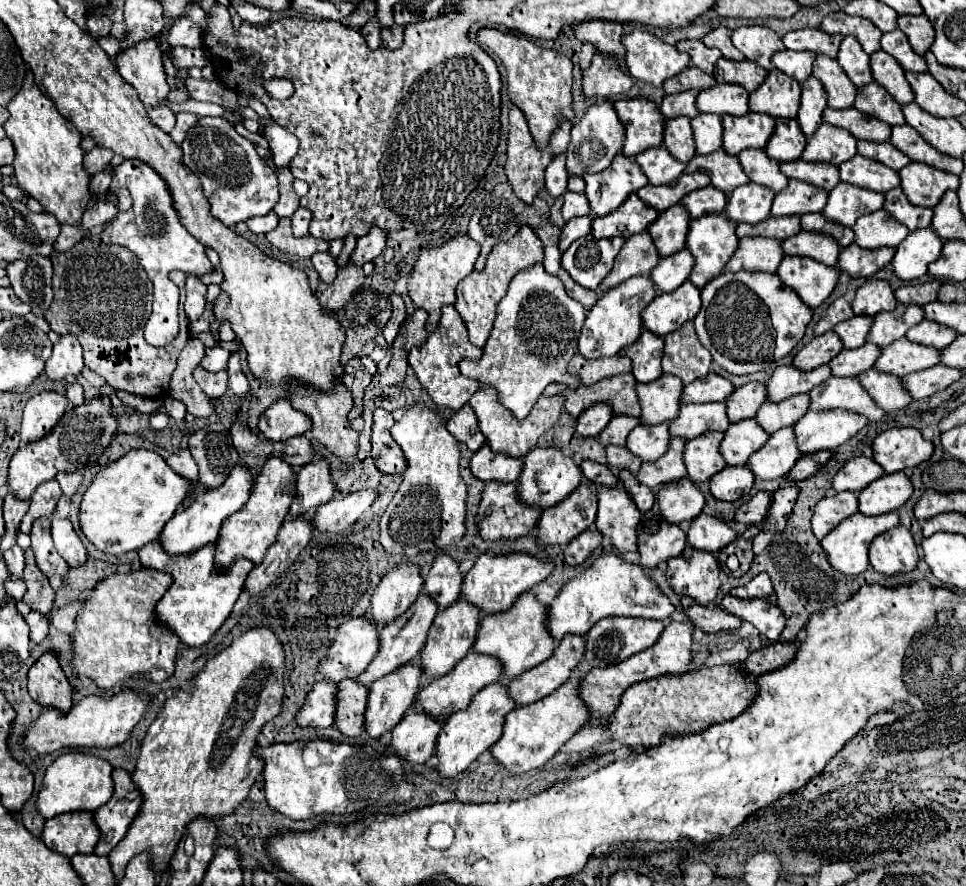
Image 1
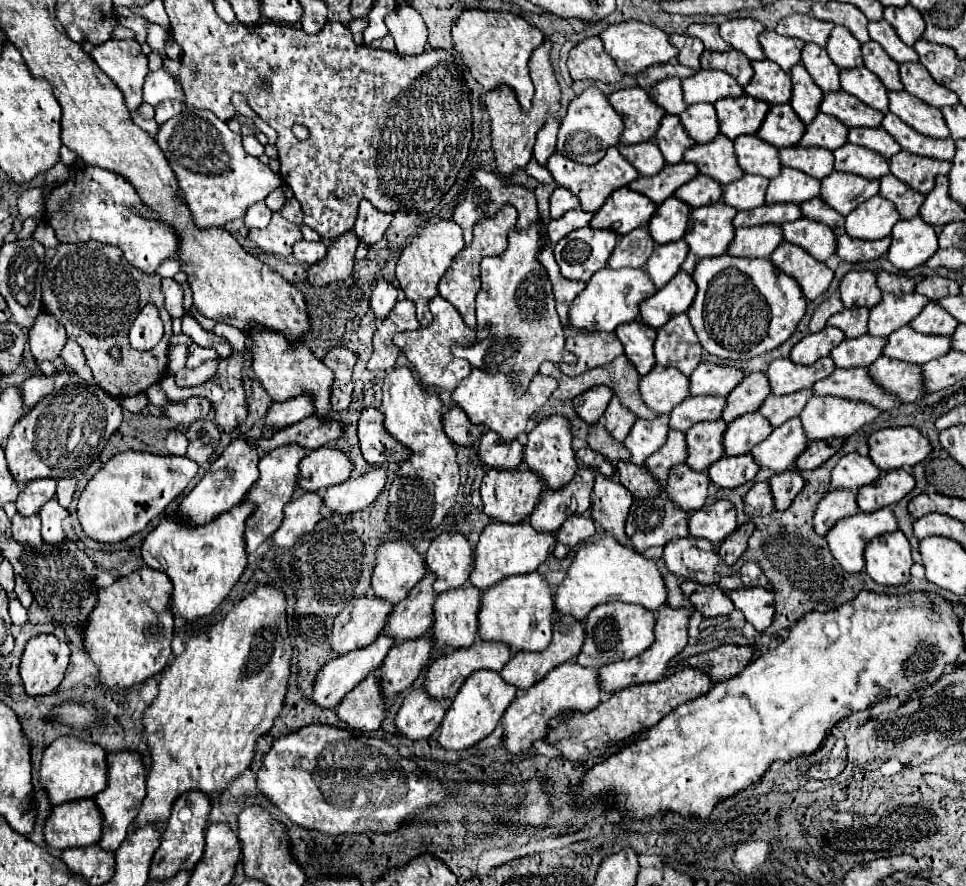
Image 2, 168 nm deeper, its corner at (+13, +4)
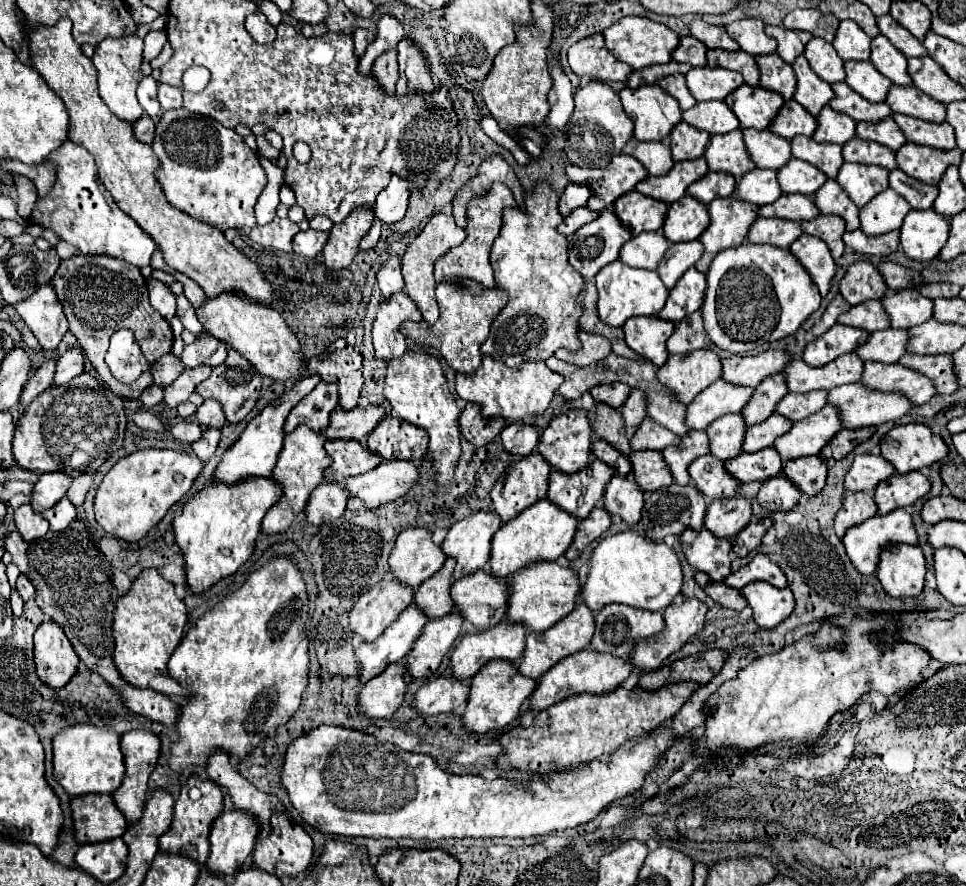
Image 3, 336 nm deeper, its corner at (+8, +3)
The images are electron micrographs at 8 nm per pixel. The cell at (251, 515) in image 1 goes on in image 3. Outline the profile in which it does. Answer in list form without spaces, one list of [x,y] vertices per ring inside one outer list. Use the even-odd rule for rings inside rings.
[[[298,426],[294,432],[286,434],[284,448],[272,470],[272,480],[278,486],[282,486],[282,496],[266,512],[266,516],[262,520],[262,534],[284,532],[294,522],[294,518],[304,510],[304,506],[310,498],[310,492],[322,482],[322,472],[326,470],[326,464],[330,464],[330,458],[324,452],[324,442],[326,442],[324,436],[320,436],[318,432],[314,432],[306,426]]]

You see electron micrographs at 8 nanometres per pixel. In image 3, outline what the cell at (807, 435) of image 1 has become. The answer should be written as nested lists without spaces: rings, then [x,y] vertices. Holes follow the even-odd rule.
[[[844,384],[828,390],[828,404],[840,412],[842,428],[856,430],[880,426],[890,420],[902,418],[912,404],[902,394],[870,392],[862,384]]]

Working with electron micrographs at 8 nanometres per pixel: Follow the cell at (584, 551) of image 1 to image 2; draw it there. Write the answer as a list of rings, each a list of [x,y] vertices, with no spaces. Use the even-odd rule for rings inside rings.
[[[583,515],[569,517],[555,535],[557,543],[555,543],[553,555],[557,559],[563,559],[575,545],[589,539],[591,535],[595,535],[595,523],[591,517],[583,517]]]

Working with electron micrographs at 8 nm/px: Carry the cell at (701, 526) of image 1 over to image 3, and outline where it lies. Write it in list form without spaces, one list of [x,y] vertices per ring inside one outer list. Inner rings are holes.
[[[726,498],[714,500],[704,518],[704,528],[708,528],[718,538],[734,538],[752,518],[752,508],[746,498]]]

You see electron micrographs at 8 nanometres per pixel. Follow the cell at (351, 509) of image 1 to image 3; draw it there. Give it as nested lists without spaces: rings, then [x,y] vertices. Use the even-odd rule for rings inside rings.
[[[384,460],[372,472],[354,476],[344,482],[344,490],[364,502],[372,510],[380,504],[396,500],[406,494],[418,480],[418,468],[410,460]]]

